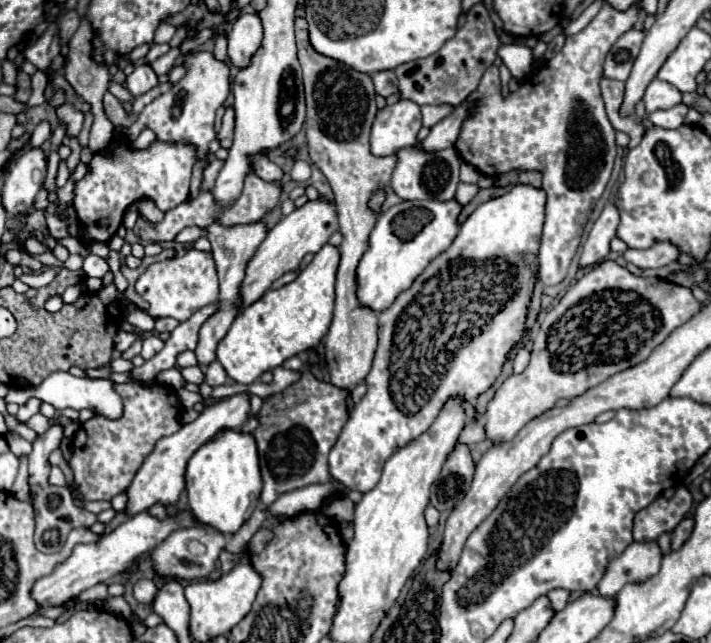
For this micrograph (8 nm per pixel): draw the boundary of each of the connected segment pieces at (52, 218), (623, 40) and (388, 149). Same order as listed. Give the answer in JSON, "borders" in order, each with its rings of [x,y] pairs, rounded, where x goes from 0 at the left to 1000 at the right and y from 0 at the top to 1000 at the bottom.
{"borders":[[[[60,327],[60,333],[63,333],[63,345],[66,345],[66,355],[69,355],[69,361],[72,361],[75,370],[89,370],[89,367],[94,367],[94,361],[91,361],[91,345],[89,345],[89,342],[83,342],[77,333],[69,333],[66,327]]],[[[887,44],[885,50],[879,50],[857,78],[854,90],[851,90],[851,103],[848,103],[848,121],[859,121],[859,124],[873,124],[879,128],[887,115],[890,96],[899,84],[904,65],[904,50]]],[[[561,156],[530,174],[522,199],[522,240],[550,243],[561,230],[584,227],[595,196],[592,168],[584,159]]]]}

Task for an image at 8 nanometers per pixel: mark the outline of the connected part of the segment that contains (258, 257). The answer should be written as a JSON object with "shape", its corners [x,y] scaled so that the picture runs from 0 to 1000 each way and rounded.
{"shape":[[[457,308],[432,314],[426,323],[412,327],[406,336],[398,336],[373,367],[373,373],[359,389],[353,407],[347,411],[347,426],[342,432],[339,445],[339,473],[342,479],[353,476],[353,470],[361,470],[370,463],[370,457],[381,448],[381,442],[395,432],[398,426],[418,420],[426,398],[435,392],[449,392],[466,370],[466,364],[474,361],[474,333],[471,320],[466,320]]]}

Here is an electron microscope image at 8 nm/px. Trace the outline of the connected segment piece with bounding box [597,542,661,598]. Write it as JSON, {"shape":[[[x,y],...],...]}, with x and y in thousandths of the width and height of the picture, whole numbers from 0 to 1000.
{"shape":[[[890,843],[879,858],[859,871],[840,918],[845,927],[865,927],[876,911],[893,905],[910,905],[930,880],[930,855],[924,843]]]}

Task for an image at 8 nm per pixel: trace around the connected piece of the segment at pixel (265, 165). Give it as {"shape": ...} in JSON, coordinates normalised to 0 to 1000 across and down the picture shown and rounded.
{"shape":[[[373,240],[359,243],[353,252],[356,252],[359,271],[367,280],[373,280],[373,283],[392,283],[392,280],[398,280],[398,264],[392,258],[387,258],[384,252],[378,252],[378,246]]]}

